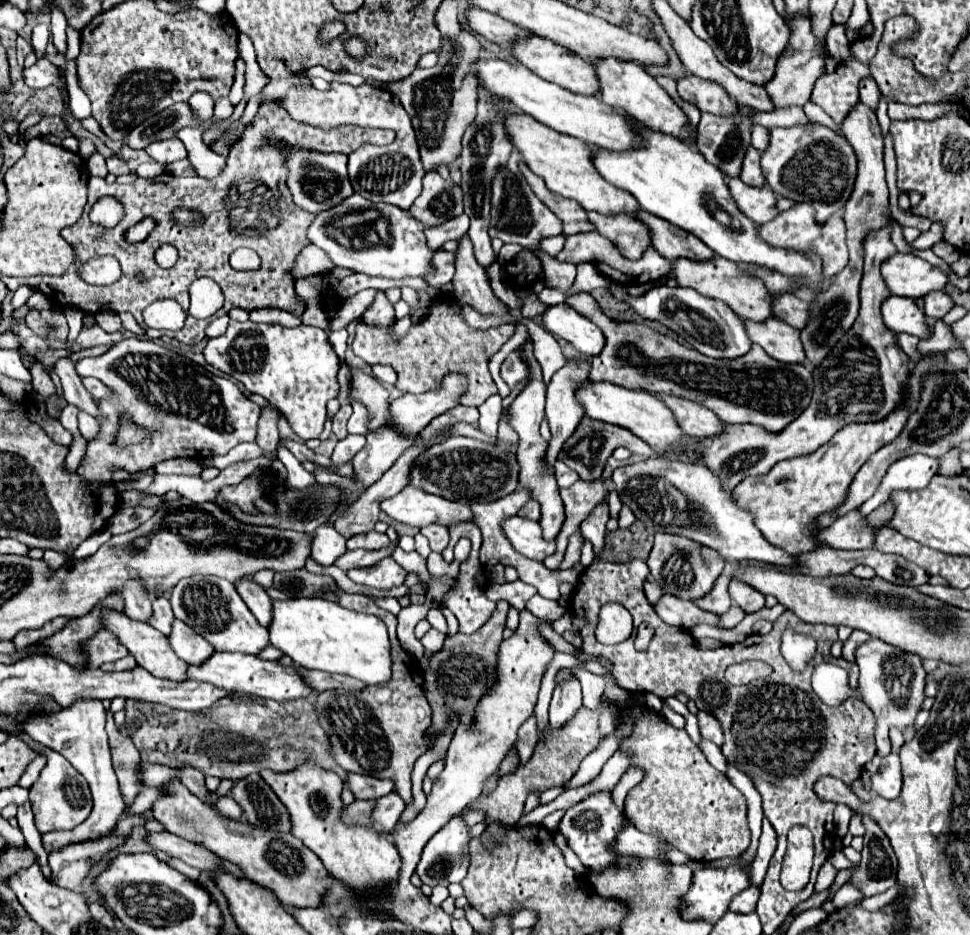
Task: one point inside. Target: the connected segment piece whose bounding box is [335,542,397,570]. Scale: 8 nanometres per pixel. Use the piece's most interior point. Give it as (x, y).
(352, 558)

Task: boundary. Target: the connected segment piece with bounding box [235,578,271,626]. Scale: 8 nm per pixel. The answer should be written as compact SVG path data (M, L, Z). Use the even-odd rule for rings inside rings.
M243 578L235 582L239 596L247 604L247 608L253 612L253 616L259 620L261 626L269 626L271 622L271 598L267 596L265 588L251 578Z

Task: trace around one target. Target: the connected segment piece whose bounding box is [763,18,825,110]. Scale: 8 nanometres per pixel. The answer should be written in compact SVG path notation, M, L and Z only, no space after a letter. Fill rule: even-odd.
M795 18L787 52L783 54L783 58L779 58L775 76L763 88L771 96L771 102L775 104L775 110L791 108L791 106L803 106L811 98L813 84L823 72L825 72L823 70L823 48L817 44L817 40L811 34L811 20Z

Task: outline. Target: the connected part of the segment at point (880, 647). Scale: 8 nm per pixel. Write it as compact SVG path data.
M869 638L857 648L855 662L861 670L861 676L857 690L853 690L853 696L859 696L859 700L863 700L863 704L867 704L875 714L877 752L881 754L885 752L885 744L889 744L887 732L891 726L905 730L915 724L915 718L921 712L925 700L925 670L919 656L875 638Z

